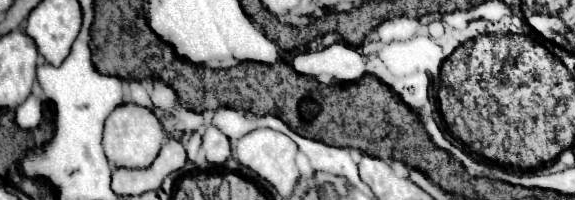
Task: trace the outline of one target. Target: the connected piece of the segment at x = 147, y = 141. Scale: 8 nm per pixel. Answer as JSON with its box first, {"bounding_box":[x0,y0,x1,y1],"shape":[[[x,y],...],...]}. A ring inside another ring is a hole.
{"bounding_box":[103,104,167,168],"shape":[[[123,104],[123,106],[117,106],[105,122],[103,148],[113,166],[147,168],[159,154],[165,138],[167,138],[167,134],[161,126],[159,118],[149,108],[139,106],[139,104]]]}

